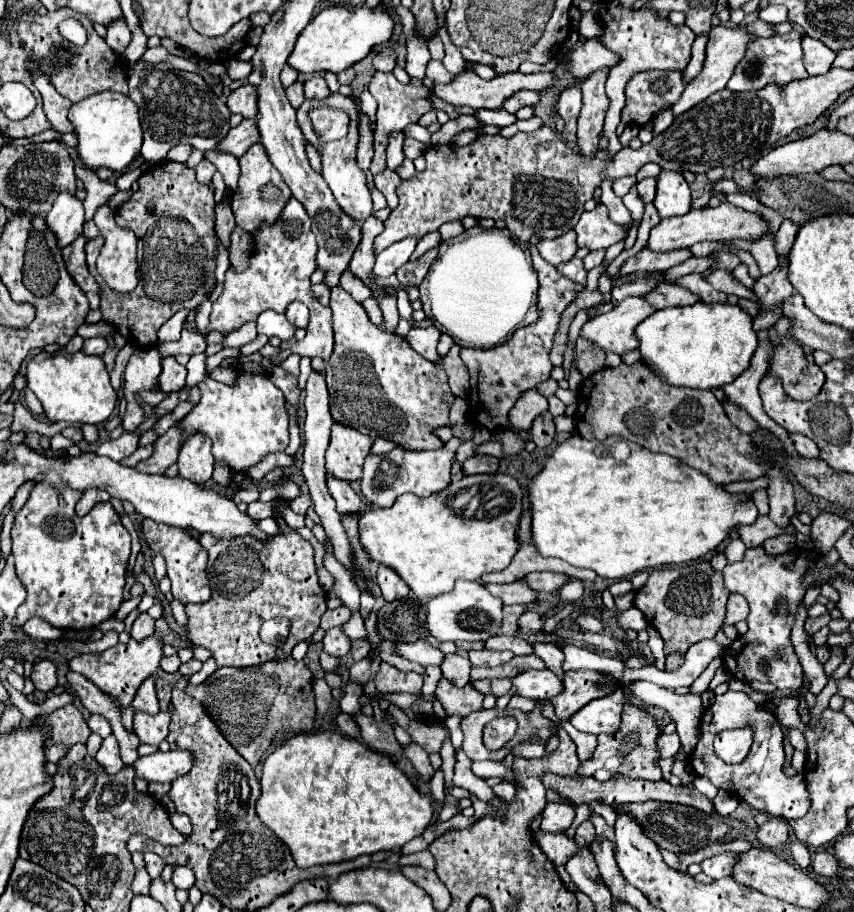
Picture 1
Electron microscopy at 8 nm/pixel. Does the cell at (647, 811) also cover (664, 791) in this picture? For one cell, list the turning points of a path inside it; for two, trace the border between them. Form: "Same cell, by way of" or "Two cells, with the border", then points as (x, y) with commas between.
Two cells, with the border (614, 807), (615, 805), (627, 805), (627, 803), (642, 803), (653, 800), (663, 803), (685, 804), (687, 807), (694, 807), (708, 814), (714, 811)

